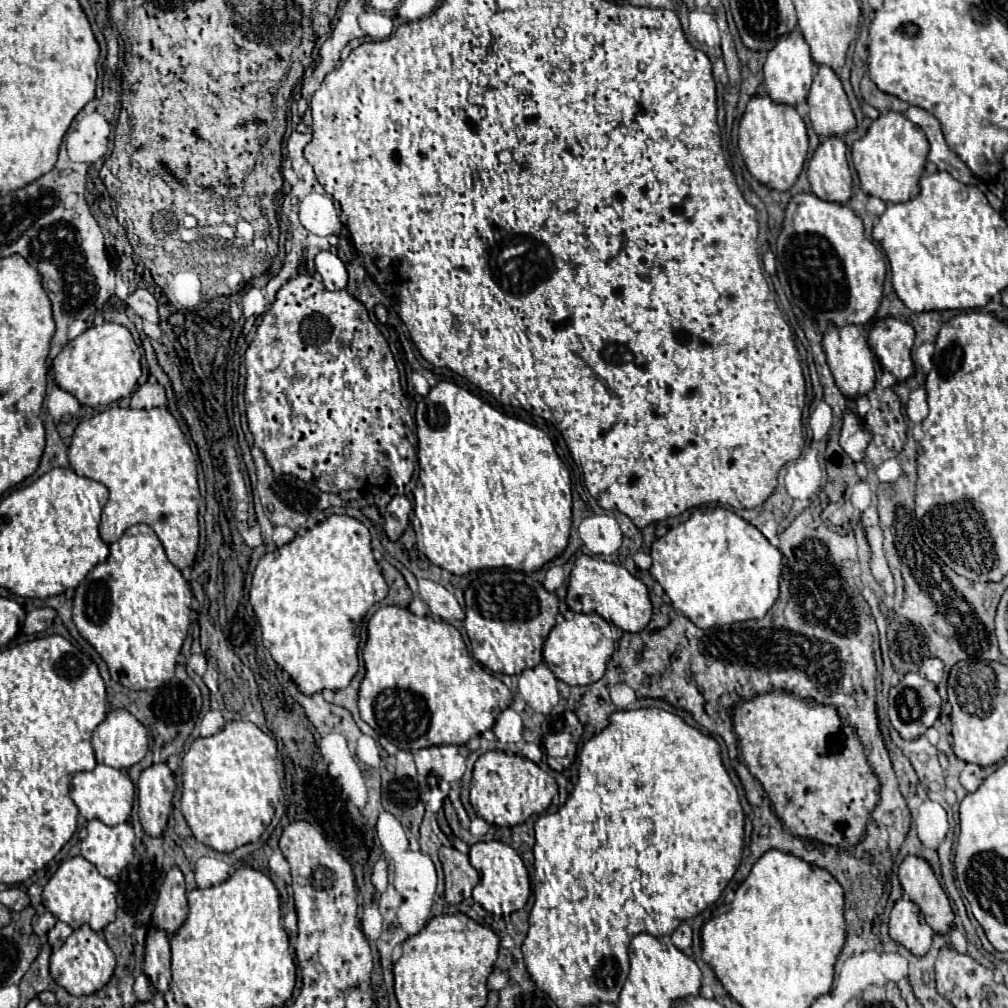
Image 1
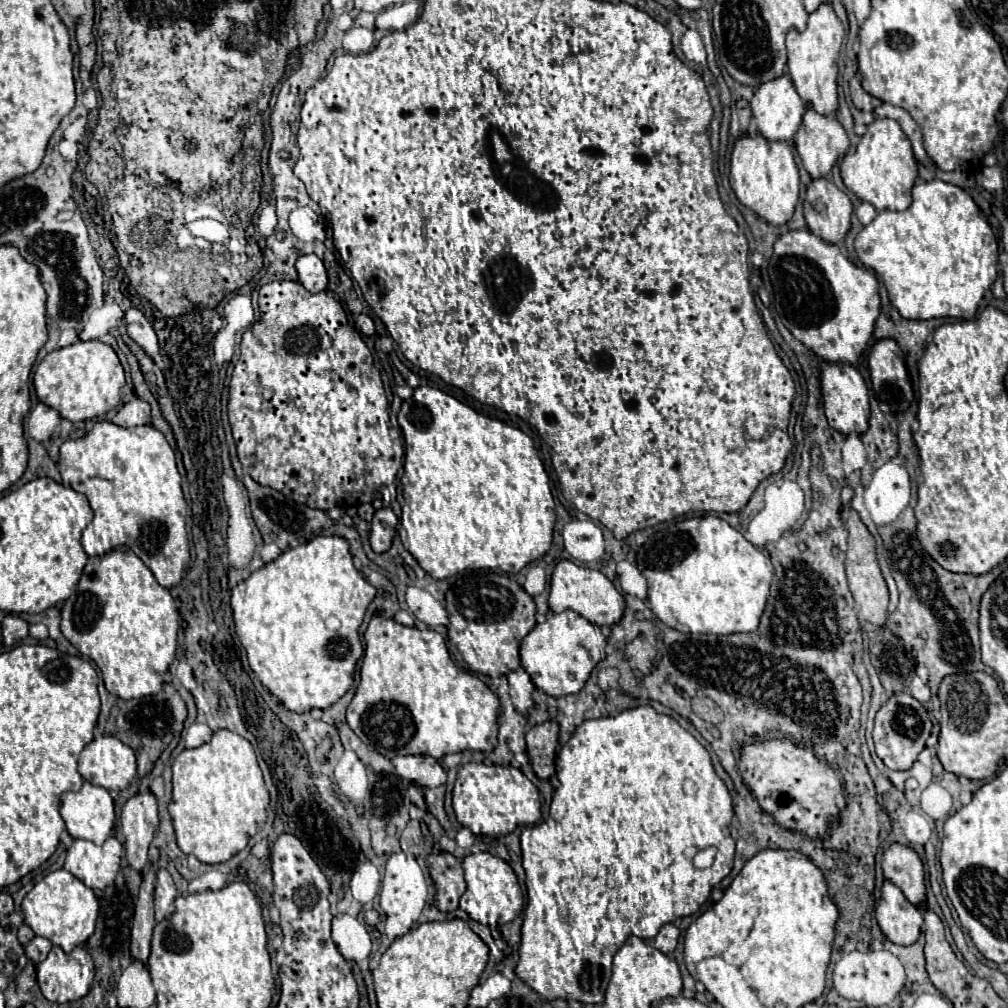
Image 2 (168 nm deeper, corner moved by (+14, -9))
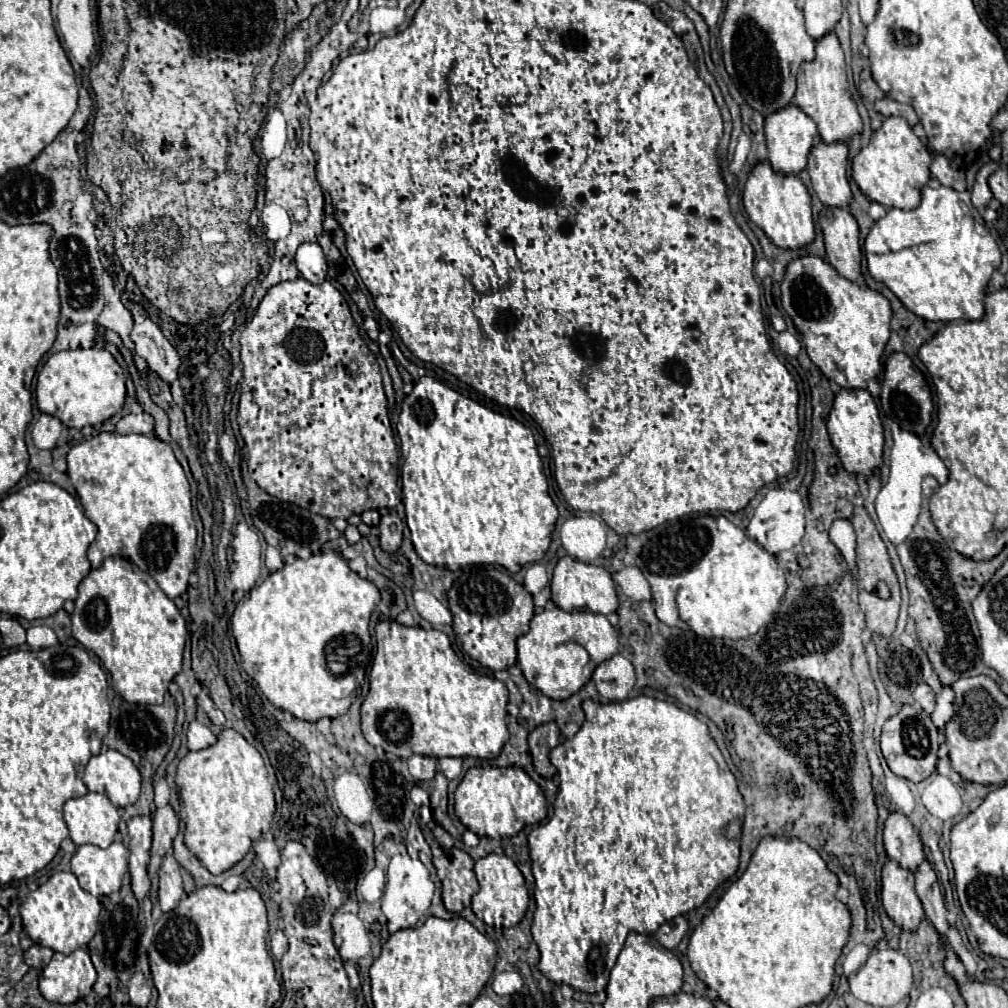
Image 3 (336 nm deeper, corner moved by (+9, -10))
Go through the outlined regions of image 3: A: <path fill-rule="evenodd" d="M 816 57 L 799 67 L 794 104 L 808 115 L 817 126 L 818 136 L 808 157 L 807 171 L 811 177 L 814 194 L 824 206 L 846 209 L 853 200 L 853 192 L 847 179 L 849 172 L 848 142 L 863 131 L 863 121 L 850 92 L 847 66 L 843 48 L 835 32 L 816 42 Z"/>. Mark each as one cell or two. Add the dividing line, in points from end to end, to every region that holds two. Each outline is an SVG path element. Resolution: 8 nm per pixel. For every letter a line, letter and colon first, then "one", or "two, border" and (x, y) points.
A: two, border (819, 139), (828, 143), (839, 141), (847, 144)

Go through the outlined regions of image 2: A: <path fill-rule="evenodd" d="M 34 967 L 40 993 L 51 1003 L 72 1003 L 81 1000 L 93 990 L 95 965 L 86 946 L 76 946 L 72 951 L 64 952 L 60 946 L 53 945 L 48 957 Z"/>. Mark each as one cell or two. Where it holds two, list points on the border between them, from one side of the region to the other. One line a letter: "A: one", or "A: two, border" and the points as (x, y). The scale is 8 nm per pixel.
A: one

